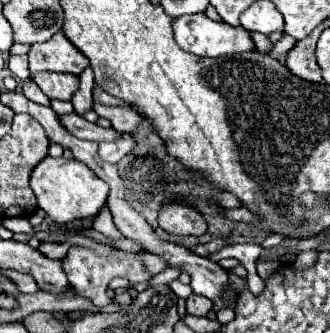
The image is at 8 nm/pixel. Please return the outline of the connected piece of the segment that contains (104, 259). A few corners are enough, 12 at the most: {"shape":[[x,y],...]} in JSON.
{"shape":[[71,246],[63,258],[69,284],[97,306],[109,302],[115,276],[147,282],[141,260],[97,256]]}

